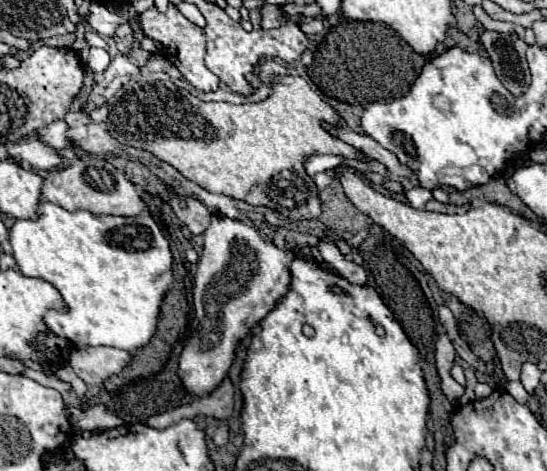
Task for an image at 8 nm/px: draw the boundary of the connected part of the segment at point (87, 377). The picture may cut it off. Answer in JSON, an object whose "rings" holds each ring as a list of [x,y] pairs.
{"rings":[[[75,347],[71,367],[87,385],[103,385],[111,375],[121,373],[133,355],[115,347]]]}

